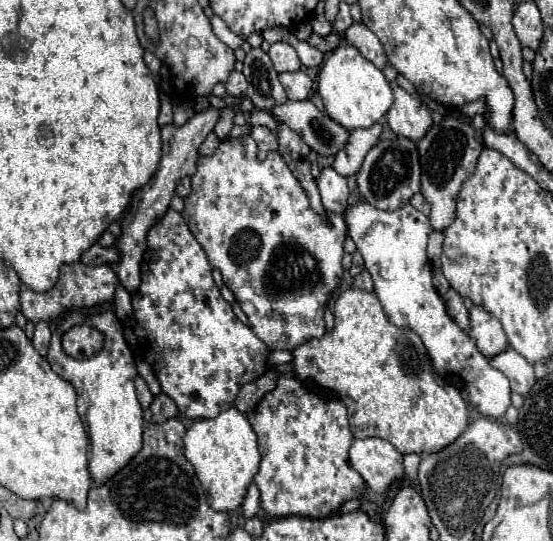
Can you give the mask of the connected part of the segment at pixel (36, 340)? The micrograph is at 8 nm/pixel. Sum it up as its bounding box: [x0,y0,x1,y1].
[33,321,51,355]

